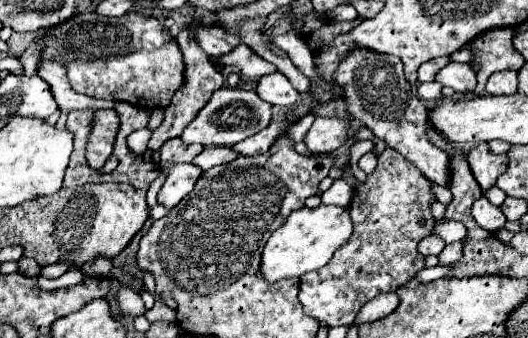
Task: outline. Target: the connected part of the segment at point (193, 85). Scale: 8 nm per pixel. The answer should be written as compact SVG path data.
M193 18L189 22L185 22L177 34L177 42L183 50L183 58L185 58L185 86L173 96L173 102L165 108L165 120L163 124L153 132L151 140L149 140L149 150L157 152L167 140L175 138L175 136L181 136L181 130L185 130L185 126L193 120L193 114L197 114L197 110L201 110L201 106L205 106L205 102L211 98L211 94L215 90L219 90L223 84L225 84L225 76L209 62L209 56L201 50L201 46L197 46L197 40L193 40L193 26L197 24L199 20Z

